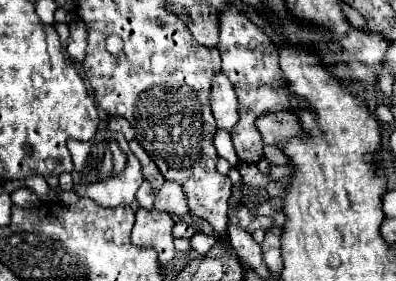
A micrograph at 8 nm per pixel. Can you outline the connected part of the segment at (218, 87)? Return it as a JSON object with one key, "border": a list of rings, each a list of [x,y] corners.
{"border":[[[217,74],[211,82],[211,112],[215,116],[217,128],[231,130],[239,120],[235,90],[231,88],[231,82],[223,74]]]}

